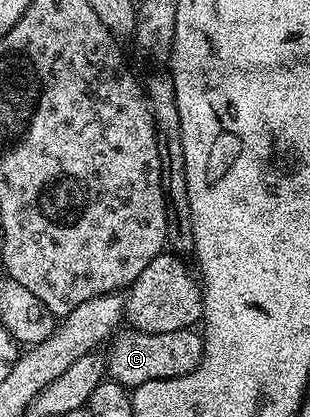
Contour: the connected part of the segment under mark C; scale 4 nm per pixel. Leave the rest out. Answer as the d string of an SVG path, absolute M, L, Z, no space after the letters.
M189 328L176 330L172 334L148 334L126 330L123 336L115 335L109 341L109 348L110 352L105 353L109 379L133 390L144 382L171 380L191 372L202 357L202 337L197 331Z

